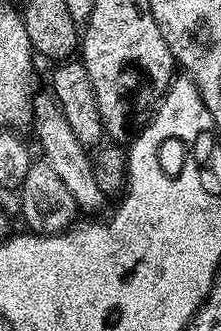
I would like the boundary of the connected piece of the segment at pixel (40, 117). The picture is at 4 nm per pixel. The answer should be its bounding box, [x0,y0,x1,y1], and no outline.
[32,94,108,212]

